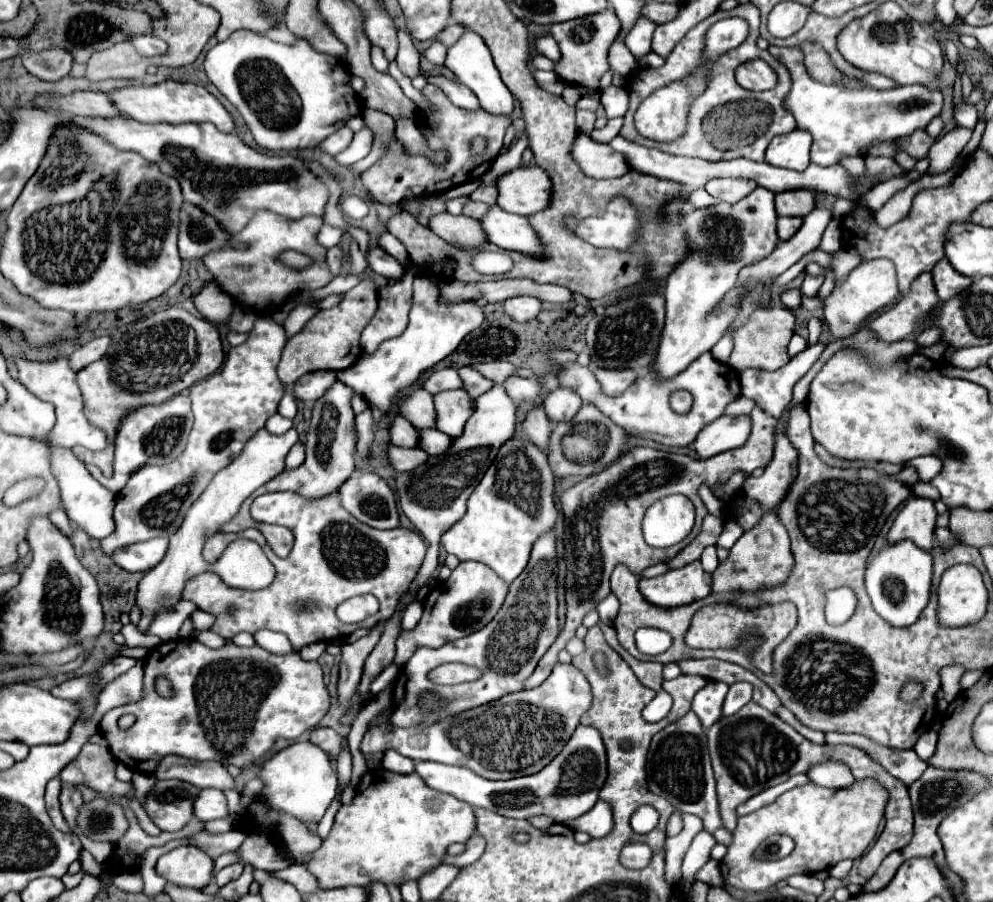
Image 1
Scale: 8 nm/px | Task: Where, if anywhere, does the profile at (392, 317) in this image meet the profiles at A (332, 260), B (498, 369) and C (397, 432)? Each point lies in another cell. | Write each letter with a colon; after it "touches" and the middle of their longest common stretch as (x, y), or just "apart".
A: apart
B: apart
C: apart

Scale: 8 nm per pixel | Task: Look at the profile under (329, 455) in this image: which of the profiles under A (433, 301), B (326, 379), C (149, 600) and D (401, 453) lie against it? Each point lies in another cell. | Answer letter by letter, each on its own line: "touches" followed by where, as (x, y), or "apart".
A: touches (346, 384)
B: touches (324, 392)
C: touches (248, 496)
D: apart

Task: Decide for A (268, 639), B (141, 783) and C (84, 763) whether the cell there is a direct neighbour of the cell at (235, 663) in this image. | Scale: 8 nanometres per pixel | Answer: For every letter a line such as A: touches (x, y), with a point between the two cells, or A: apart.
A: touches (272, 652)
B: touches (143, 772)
C: touches (112, 754)

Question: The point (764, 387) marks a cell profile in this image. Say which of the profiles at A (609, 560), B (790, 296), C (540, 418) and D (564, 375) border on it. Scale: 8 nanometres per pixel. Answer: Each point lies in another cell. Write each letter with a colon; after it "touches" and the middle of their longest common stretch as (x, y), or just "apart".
A: touches (767, 412)
B: apart
C: apart
D: touches (739, 383)

